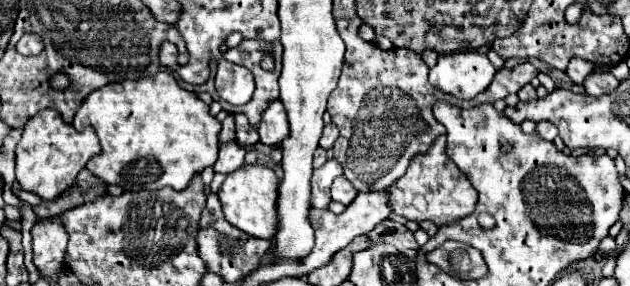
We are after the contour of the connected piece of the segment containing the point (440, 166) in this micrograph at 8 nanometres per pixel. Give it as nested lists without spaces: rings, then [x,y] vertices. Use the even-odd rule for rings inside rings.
[[[445,136],[435,138],[427,152],[415,154],[407,172],[395,184],[391,184],[387,192],[389,192],[389,206],[395,214],[415,222],[431,220],[437,226],[463,218],[471,214],[477,206],[477,190],[445,154]]]

